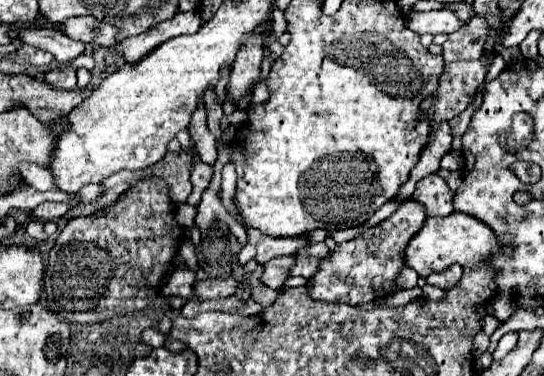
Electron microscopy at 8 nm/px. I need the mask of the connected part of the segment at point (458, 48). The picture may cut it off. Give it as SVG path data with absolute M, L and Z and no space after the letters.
M484 16L472 18L464 28L456 30L444 42L444 60L478 60L484 52L484 44L490 38L490 24L486 24Z

